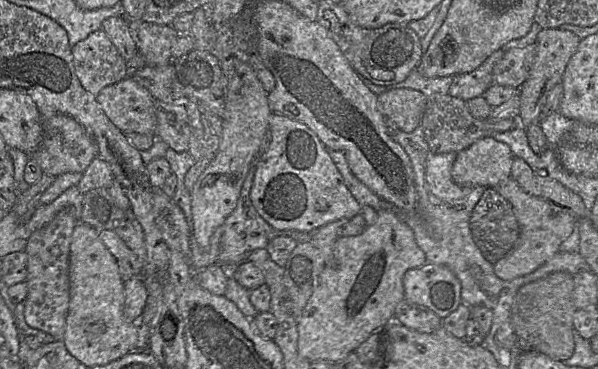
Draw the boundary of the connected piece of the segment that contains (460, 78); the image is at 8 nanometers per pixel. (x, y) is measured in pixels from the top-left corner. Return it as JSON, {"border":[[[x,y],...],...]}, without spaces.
{"border":[[[501,49],[493,52],[474,71],[453,76],[453,82],[448,90],[450,96],[461,98],[464,101],[481,96],[493,84],[492,72],[495,64],[503,57]]]}

